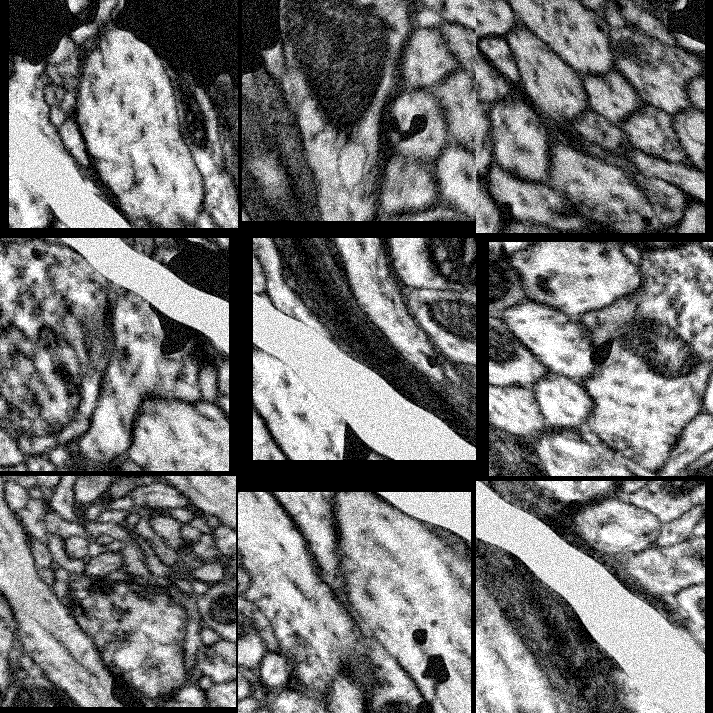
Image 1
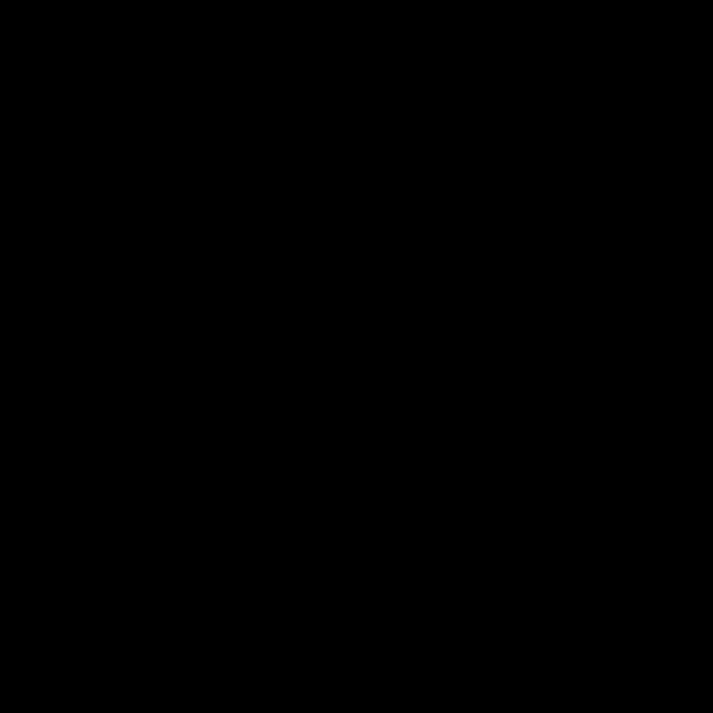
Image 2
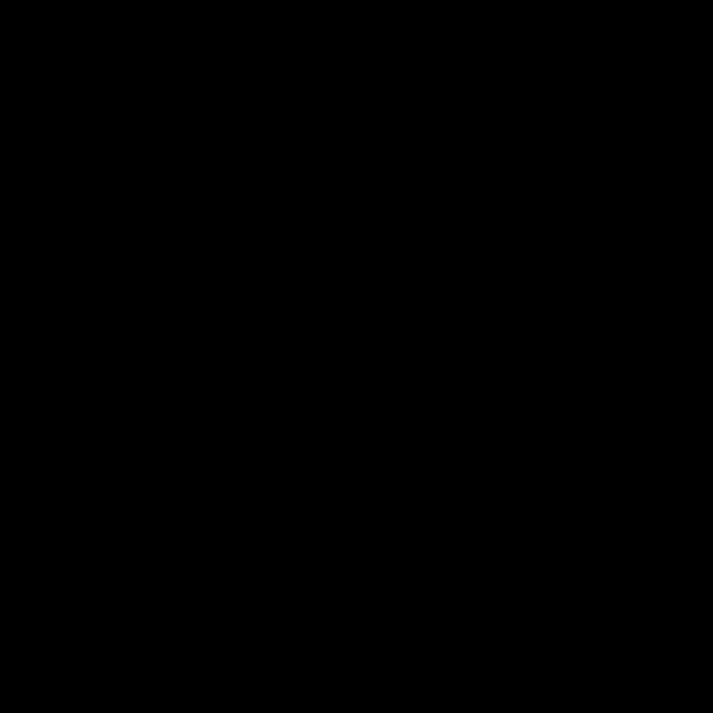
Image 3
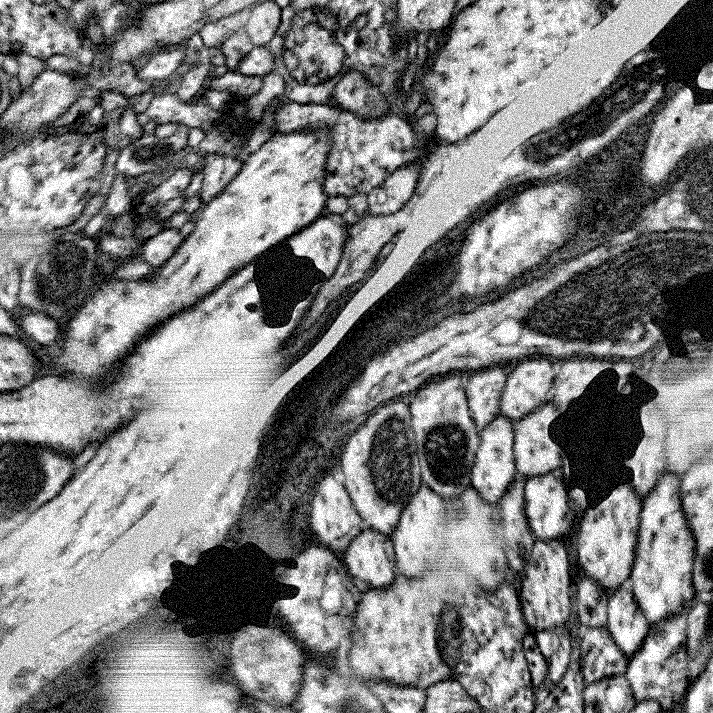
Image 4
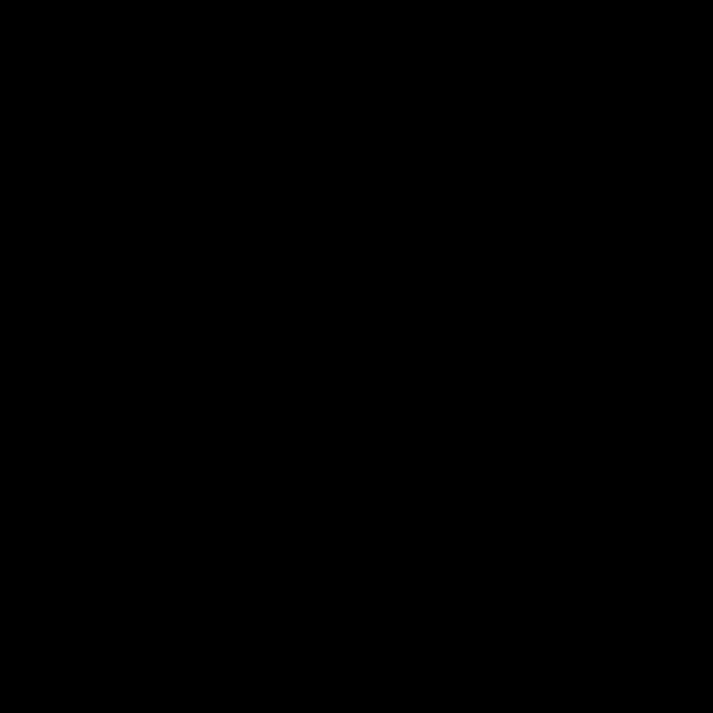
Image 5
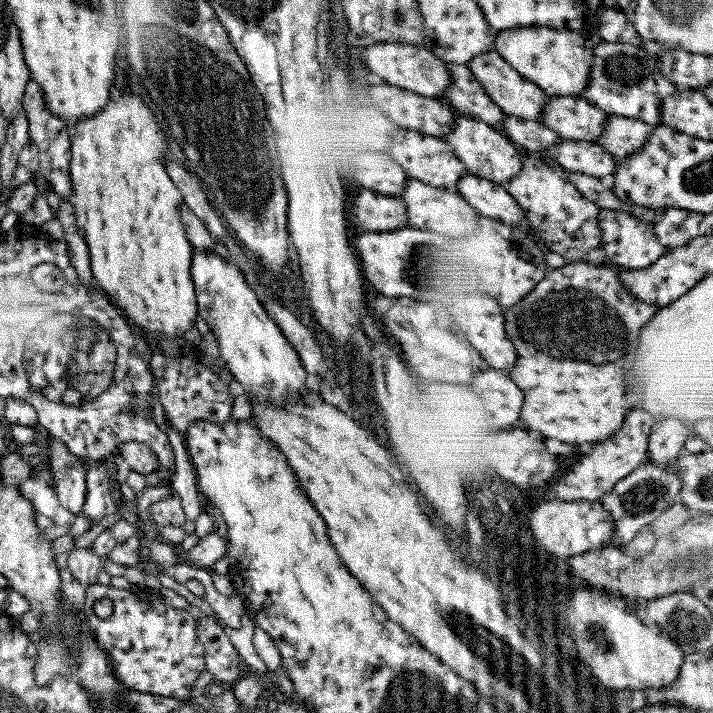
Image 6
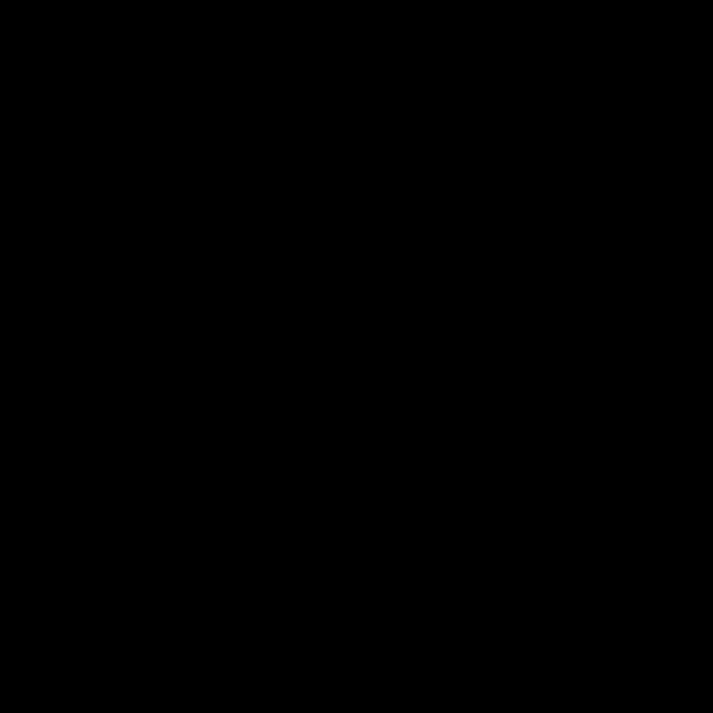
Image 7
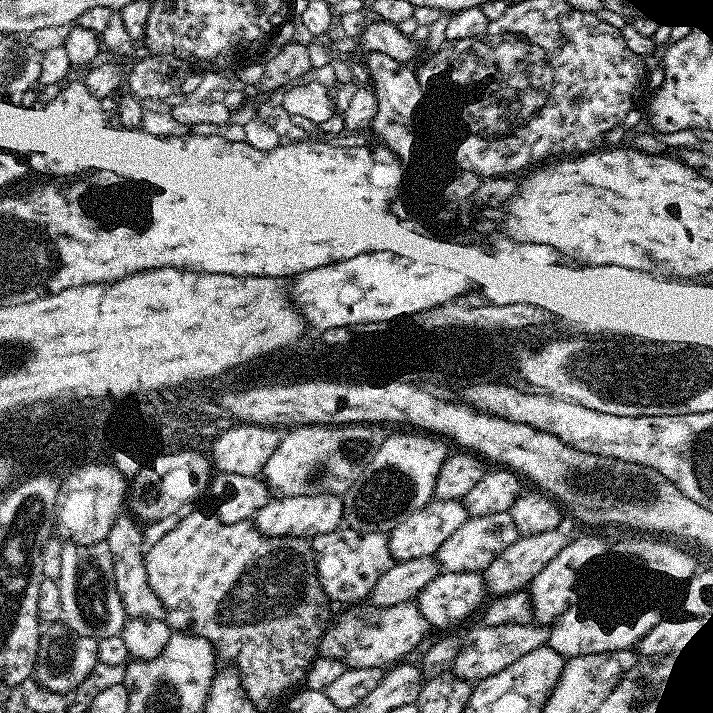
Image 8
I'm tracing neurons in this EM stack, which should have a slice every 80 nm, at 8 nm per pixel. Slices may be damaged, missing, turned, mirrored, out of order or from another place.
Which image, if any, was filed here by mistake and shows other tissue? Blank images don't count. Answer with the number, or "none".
none

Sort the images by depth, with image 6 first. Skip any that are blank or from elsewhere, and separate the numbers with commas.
6, 8, 1, 4

